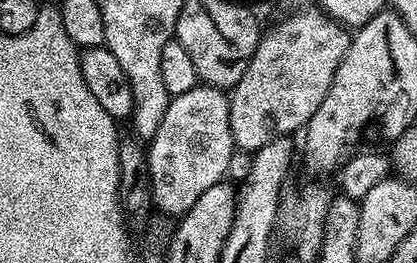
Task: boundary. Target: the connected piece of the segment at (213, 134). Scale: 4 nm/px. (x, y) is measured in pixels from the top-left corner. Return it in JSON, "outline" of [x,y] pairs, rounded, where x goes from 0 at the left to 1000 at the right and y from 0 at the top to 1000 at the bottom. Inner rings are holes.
{"outline":[[[472,323],[458,346],[405,373],[398,445],[379,475],[379,506],[353,548],[355,677],[365,684],[372,798],[403,817],[444,817],[504,719],[530,692],[556,620],[561,548],[547,456],[547,376],[535,342]]]}

